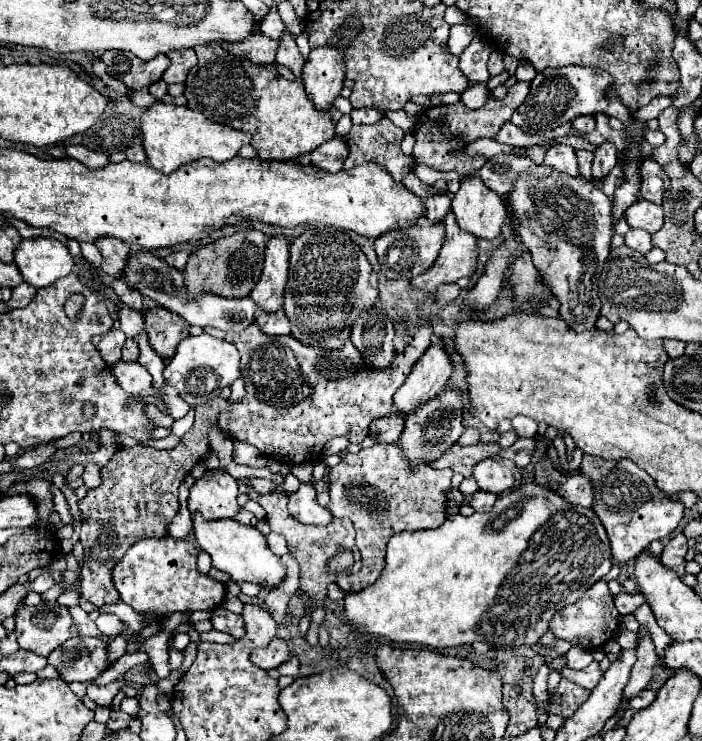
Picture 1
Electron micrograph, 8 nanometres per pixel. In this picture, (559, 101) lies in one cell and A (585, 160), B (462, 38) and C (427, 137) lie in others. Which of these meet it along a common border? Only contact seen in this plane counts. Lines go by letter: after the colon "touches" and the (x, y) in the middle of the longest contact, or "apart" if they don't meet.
A: apart
B: apart
C: touches (522, 103)

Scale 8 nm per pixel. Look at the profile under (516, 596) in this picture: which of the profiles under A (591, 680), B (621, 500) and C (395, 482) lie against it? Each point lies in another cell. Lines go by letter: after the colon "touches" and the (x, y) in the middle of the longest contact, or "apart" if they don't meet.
A: apart
B: touches (606, 533)
C: touches (385, 552)

